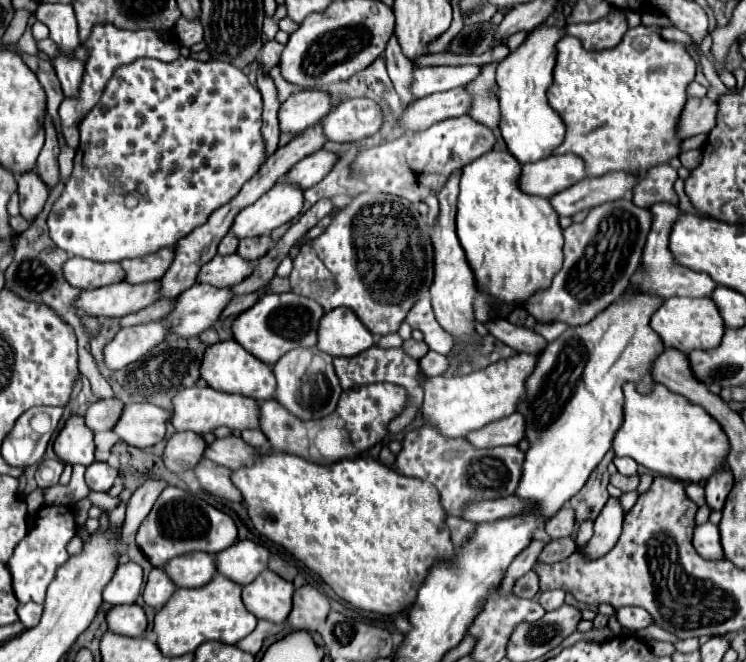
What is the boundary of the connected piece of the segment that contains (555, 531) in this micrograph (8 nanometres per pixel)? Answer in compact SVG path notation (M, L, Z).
M566 505L562 507L548 523L546 523L546 533L554 539L558 537L570 537L574 531L574 511Z

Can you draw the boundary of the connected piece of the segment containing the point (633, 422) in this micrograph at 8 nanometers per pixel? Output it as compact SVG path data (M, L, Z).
M632 383L624 385L624 425L614 437L618 457L632 457L656 475L676 477L684 483L700 483L724 469L730 443L724 429L700 405L690 403L664 385L656 385L652 393L642 395Z

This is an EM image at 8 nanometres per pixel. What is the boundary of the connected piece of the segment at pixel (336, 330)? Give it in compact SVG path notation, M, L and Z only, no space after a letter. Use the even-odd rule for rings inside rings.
M348 307L324 313L318 325L316 347L332 357L354 357L374 345L374 335Z

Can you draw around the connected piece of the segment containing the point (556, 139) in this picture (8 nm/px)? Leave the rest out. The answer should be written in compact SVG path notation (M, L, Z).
M540 25L532 29L522 45L512 51L496 69L496 81L500 87L500 131L508 145L508 151L520 163L532 163L544 159L564 139L564 123L560 115L548 105L546 91L552 85L552 69L556 61L556 43L564 37L564 27Z

